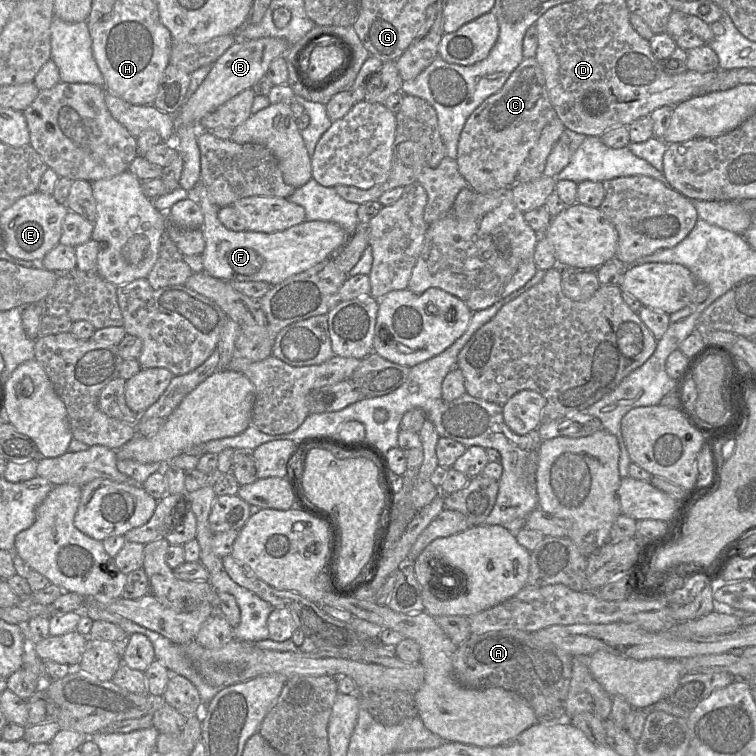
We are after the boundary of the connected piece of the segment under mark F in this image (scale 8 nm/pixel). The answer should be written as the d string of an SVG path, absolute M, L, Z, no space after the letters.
M202 181L194 188L195 202L197 202L204 215L202 233L205 239L205 250L202 253L204 271L214 278L224 281L263 281L272 286L283 282L288 277L301 273L321 263L337 253L348 242L348 235L340 226L327 221L304 221L284 231L262 233L253 231L232 231L227 229L218 219L219 207L212 201L207 188Z

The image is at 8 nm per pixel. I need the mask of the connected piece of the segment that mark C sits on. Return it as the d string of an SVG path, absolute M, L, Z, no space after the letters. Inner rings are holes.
M535 57L524 58L503 87L485 99L468 117L458 142L458 170L475 193L512 187L521 165L543 128L557 116Z

